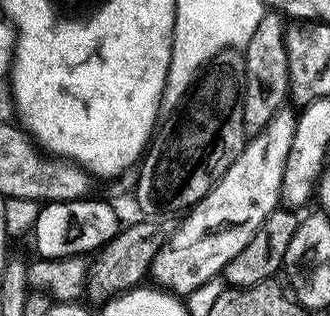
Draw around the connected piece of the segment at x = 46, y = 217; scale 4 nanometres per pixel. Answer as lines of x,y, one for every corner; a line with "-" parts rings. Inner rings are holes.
61,200
55,204
47,203
32,220
34,248
44,260
55,260
65,256
79,256
95,253
120,231
118,212
102,200

